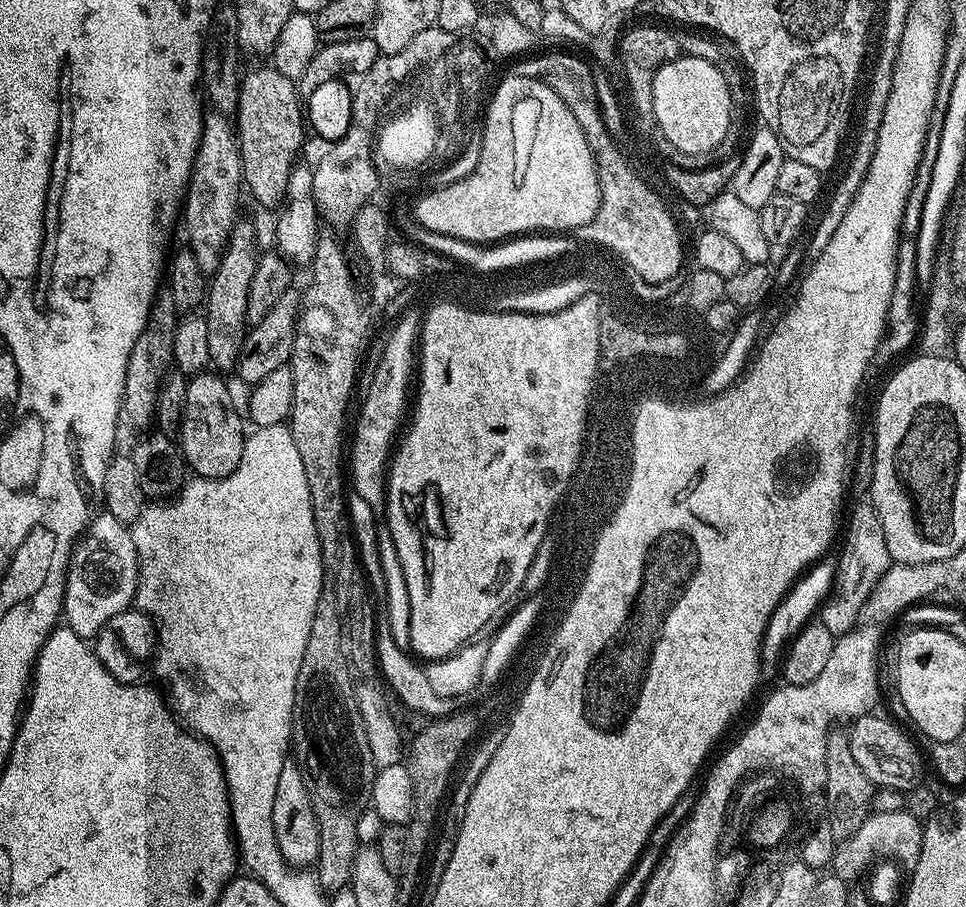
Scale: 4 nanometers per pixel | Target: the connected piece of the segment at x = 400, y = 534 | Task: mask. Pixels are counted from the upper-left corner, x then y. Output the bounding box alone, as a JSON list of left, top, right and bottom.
[386,296,594,655]

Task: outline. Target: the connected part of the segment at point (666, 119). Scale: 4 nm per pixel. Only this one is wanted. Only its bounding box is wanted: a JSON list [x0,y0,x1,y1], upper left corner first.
[652,55,733,156]

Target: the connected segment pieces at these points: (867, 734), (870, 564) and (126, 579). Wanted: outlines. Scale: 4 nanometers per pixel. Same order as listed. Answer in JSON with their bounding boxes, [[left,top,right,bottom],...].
[[848,714,926,794],[818,502,892,637],[63,512,140,642]]

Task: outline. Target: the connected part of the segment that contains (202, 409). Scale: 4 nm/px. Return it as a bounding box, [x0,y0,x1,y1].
[178,370,246,480]

